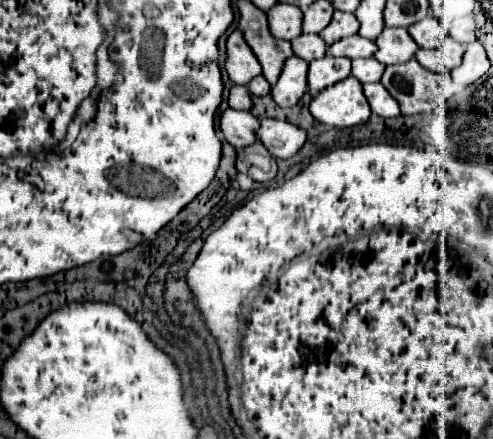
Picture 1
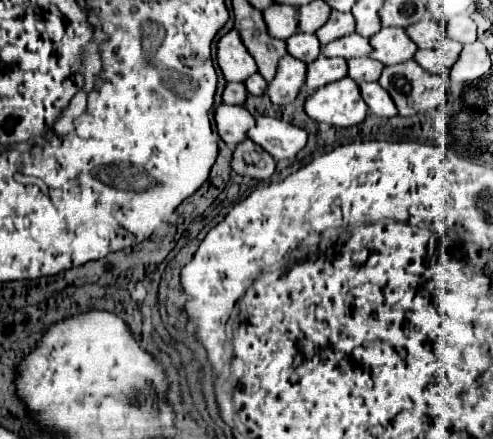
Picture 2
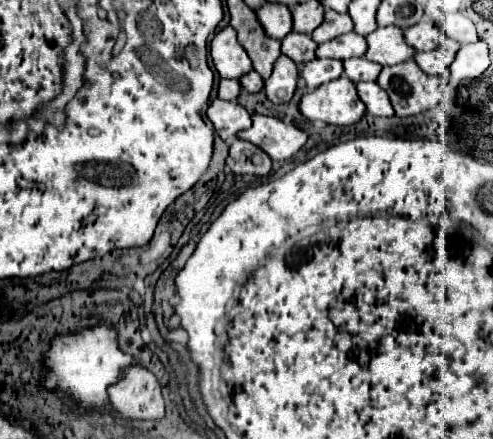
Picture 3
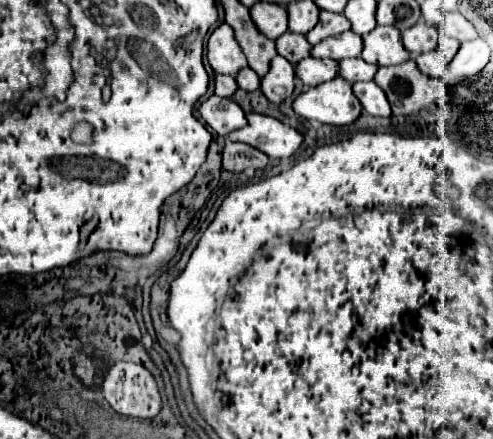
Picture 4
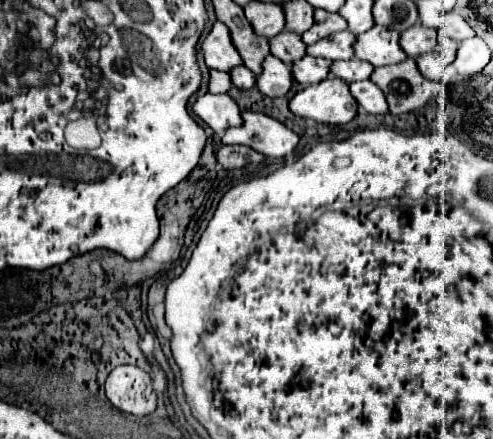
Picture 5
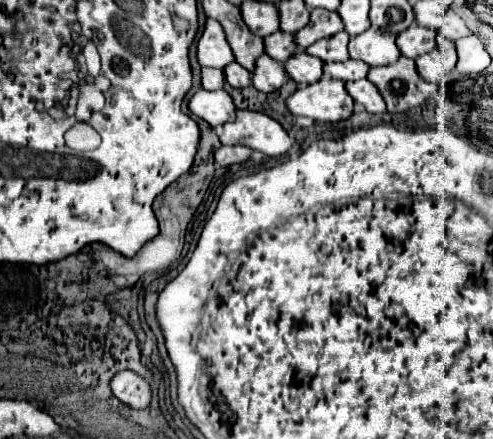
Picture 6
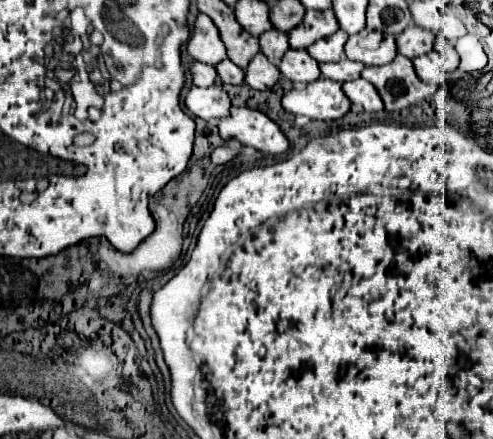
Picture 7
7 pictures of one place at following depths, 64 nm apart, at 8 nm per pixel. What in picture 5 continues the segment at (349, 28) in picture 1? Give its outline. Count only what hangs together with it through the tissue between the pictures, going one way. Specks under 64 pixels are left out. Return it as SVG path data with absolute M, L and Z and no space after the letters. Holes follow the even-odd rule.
M316 8L312 28L306 30L304 34L300 34L300 38L308 46L308 44L314 44L314 42L330 36L330 34L342 32L342 30L346 30L346 20L340 14L332 14L332 12L324 12L324 10Z

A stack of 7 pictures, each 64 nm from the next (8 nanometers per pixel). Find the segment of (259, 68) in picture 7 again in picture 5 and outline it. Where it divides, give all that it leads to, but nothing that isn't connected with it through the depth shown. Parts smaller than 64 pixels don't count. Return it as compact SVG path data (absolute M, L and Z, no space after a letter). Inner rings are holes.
M266 56L262 62L262 74L256 76L256 88L270 98L278 98L284 96L290 90L290 86L292 86L290 68L276 56Z

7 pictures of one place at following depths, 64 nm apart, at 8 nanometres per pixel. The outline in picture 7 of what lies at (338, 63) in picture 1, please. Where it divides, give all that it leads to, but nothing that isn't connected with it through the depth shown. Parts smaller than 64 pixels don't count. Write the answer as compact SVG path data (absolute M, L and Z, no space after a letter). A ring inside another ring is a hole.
M288 50L278 62L278 70L294 84L308 84L318 80L320 68L318 62L306 50Z

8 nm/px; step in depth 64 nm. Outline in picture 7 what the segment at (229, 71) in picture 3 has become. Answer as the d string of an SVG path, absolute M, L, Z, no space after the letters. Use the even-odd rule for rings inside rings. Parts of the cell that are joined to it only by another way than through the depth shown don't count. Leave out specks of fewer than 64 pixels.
M204 14L196 16L194 30L192 30L192 36L188 38L186 50L194 60L212 64L212 66L228 58L224 52L224 44L220 44L220 34L216 32L212 20L208 20L208 16Z

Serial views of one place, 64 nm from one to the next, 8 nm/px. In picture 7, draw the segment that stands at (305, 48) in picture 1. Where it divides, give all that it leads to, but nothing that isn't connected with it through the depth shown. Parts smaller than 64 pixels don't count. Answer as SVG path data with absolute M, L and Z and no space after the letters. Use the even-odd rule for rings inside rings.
M266 30L258 36L258 42L260 42L260 52L270 60L270 62L278 62L284 52L290 48L288 46L288 36L280 30Z

